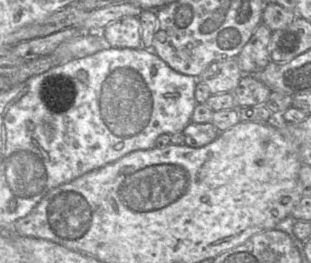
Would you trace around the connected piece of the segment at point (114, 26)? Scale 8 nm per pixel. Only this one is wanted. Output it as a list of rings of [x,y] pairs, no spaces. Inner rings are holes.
[[[127,16],[118,19],[101,31],[106,45],[113,48],[138,49],[142,46],[138,17]]]

